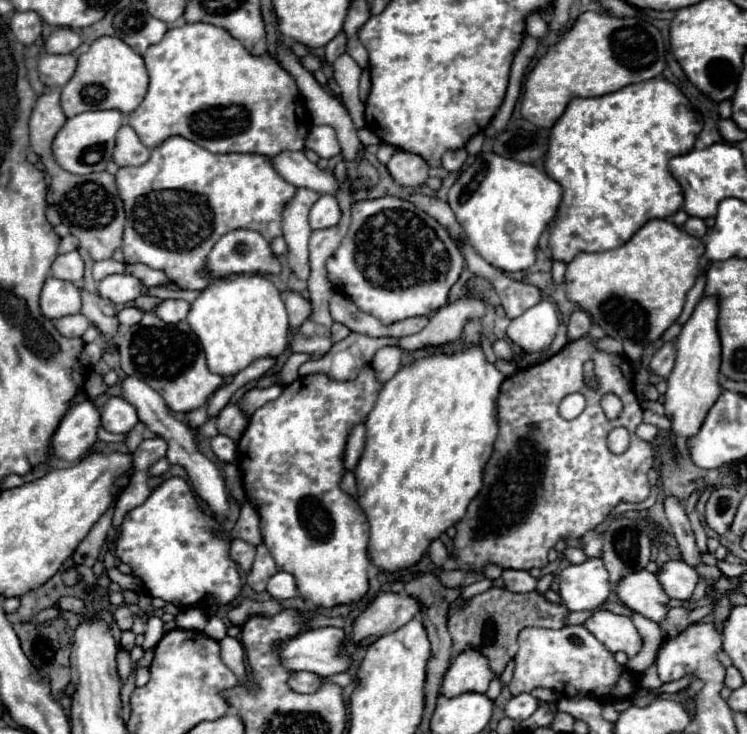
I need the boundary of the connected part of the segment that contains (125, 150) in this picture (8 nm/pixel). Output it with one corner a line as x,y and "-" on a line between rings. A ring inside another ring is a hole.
121,126
117,132
117,146
113,150
113,162
117,166
141,166
147,162
151,150
141,144
131,126

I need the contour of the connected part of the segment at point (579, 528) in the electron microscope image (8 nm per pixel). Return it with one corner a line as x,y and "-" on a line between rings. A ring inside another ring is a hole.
583,336
567,342
555,356
527,368
519,368
515,374
505,378
499,396
499,434
493,444
493,454
483,470
483,486
467,506
467,514
455,524
457,534
453,538
451,556
457,568
473,572
483,572
487,564
513,570
543,568
547,566
547,552
557,544
557,540
567,536
579,538
601,524
621,500
643,502
649,496
651,486
647,472
655,462
655,452
649,442
635,434
635,428
643,422
643,408
633,390
633,382
627,380
625,372
617,364
631,362
625,356
603,352
589,336
-
587,360
595,362
595,376
599,378
597,390
587,388
583,382
583,364
-
573,392
585,396
585,410
575,420
563,420
557,412
559,402
-
609,392
617,394
623,402
623,412
615,420
609,420
601,408
601,398
-
617,426
625,426
631,434
631,444
621,456
615,456
607,448
607,434

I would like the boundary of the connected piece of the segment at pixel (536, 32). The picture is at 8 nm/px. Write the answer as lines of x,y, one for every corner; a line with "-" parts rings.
533,12
529,18
527,18
527,30
525,30
529,36
541,40
545,34
547,34
547,22
539,16
539,12

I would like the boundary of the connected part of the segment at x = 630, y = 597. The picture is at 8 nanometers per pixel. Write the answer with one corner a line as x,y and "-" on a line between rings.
639,570
633,572
629,576
625,576
619,584
617,584
617,596
619,600
631,608
633,612
661,624
667,616
667,602
671,600
669,596
665,596
665,590
661,590
657,576
647,572
647,570

